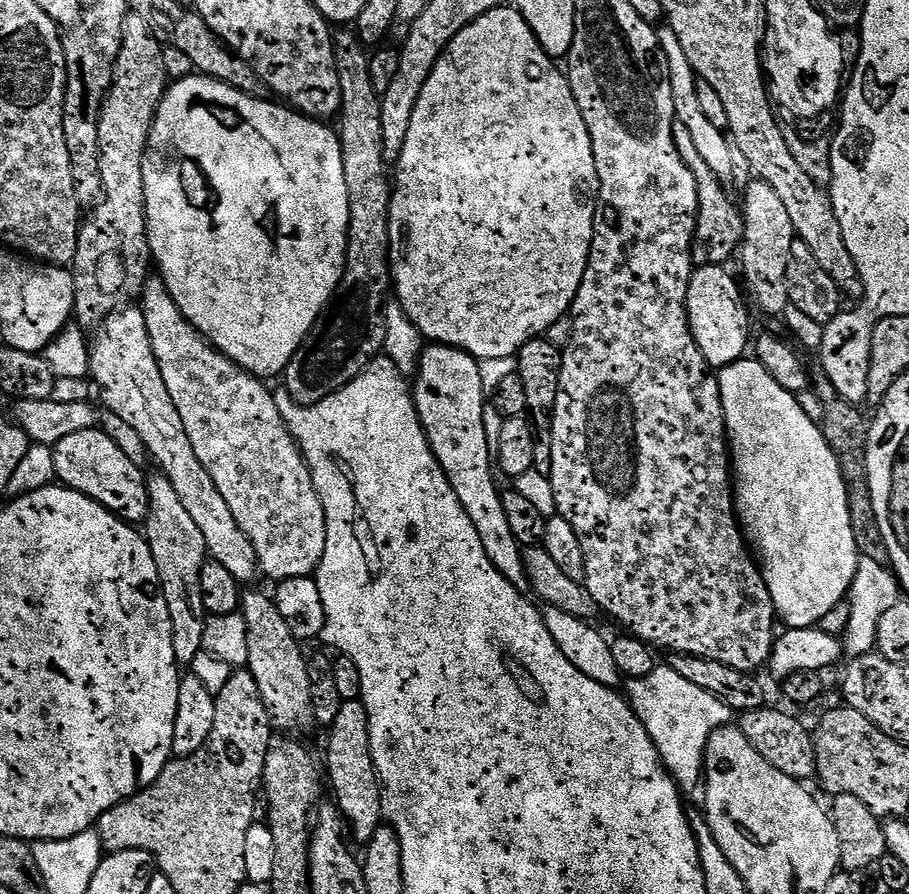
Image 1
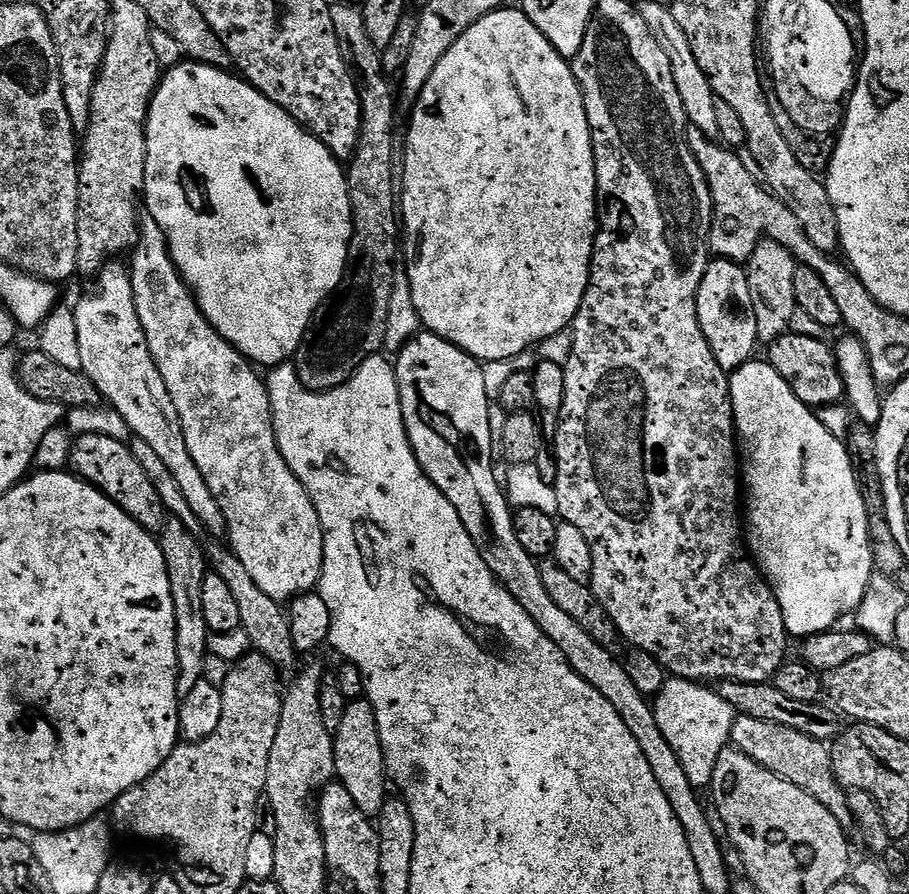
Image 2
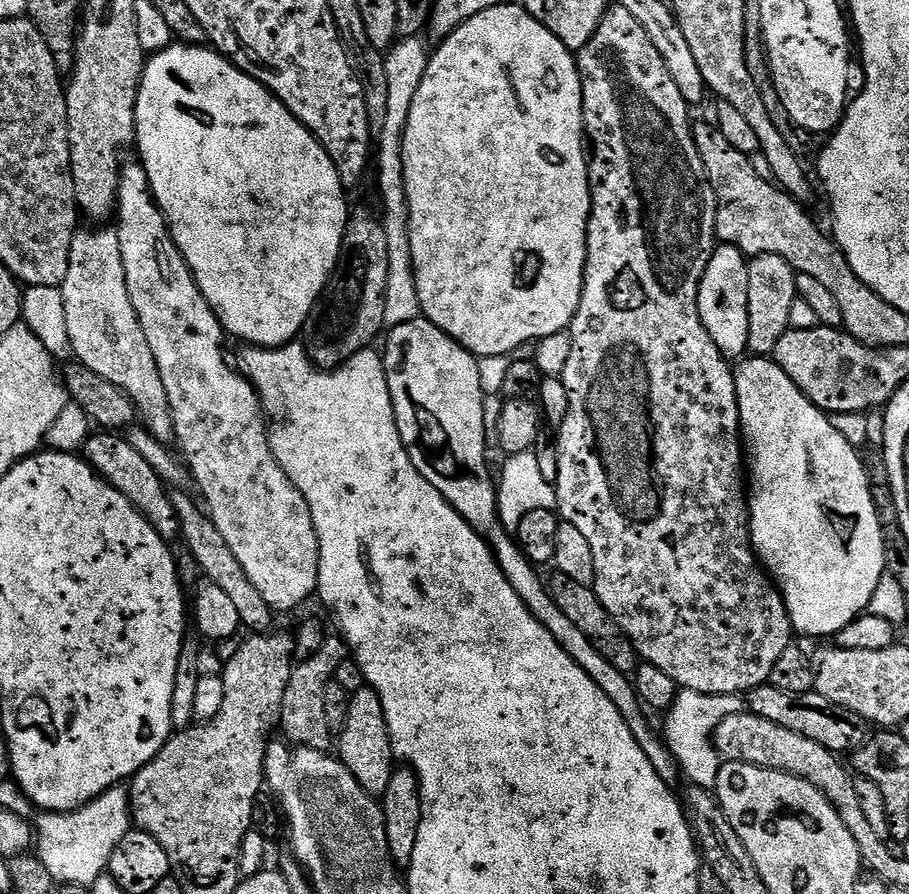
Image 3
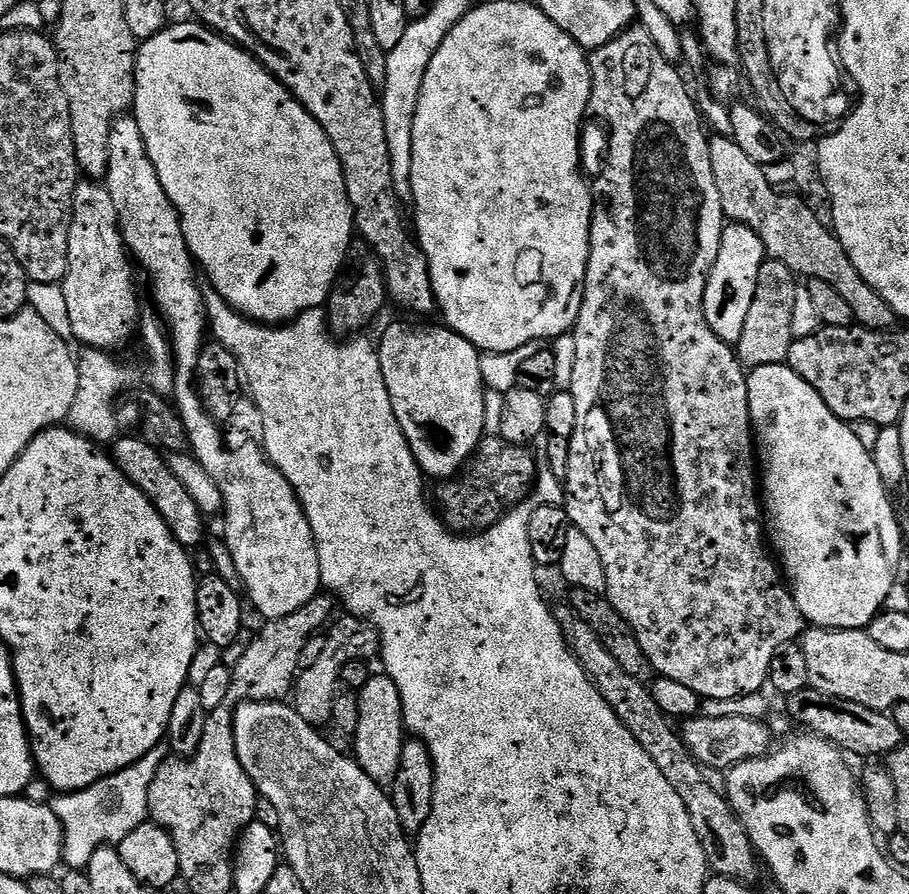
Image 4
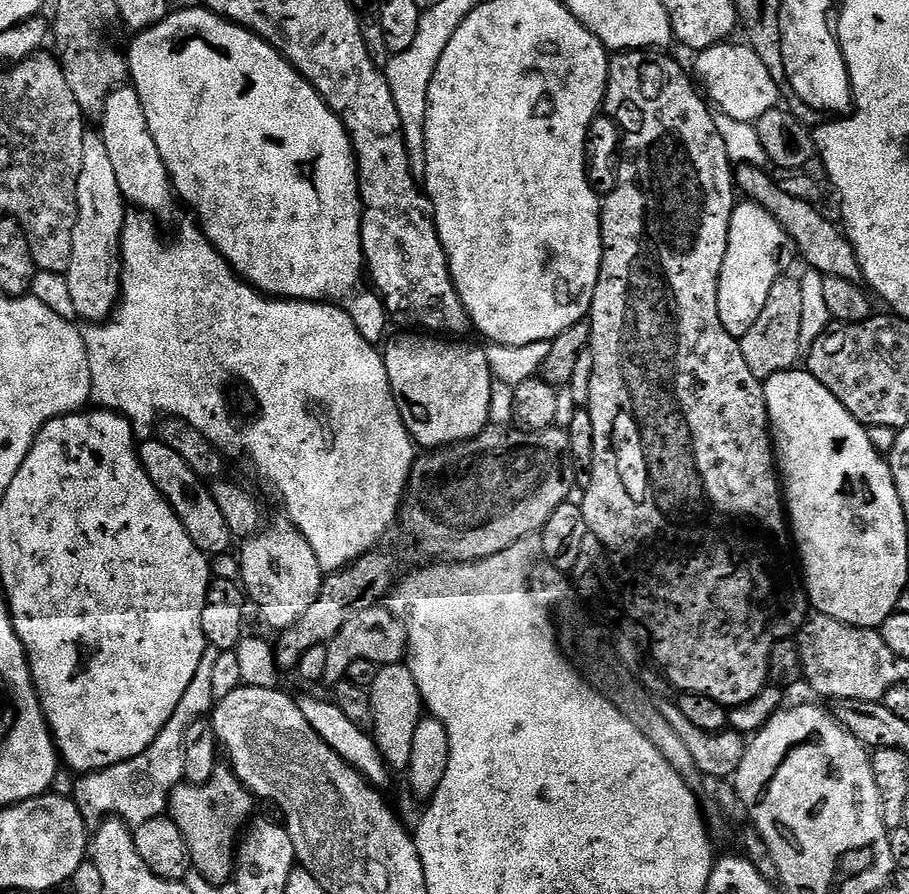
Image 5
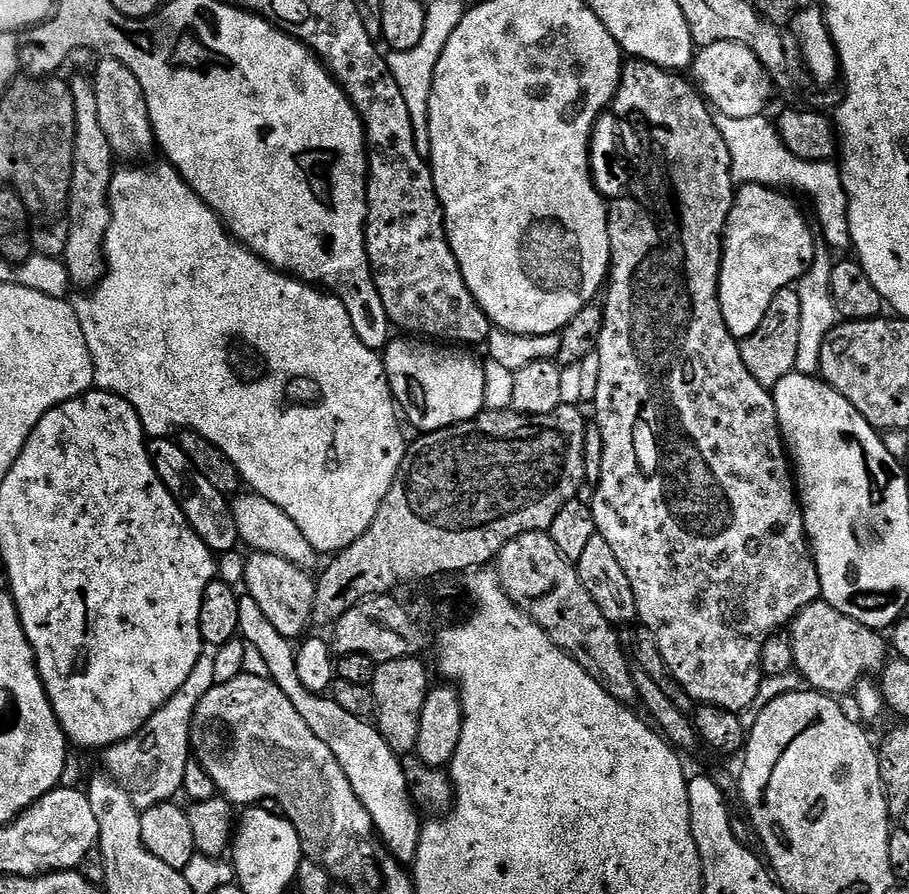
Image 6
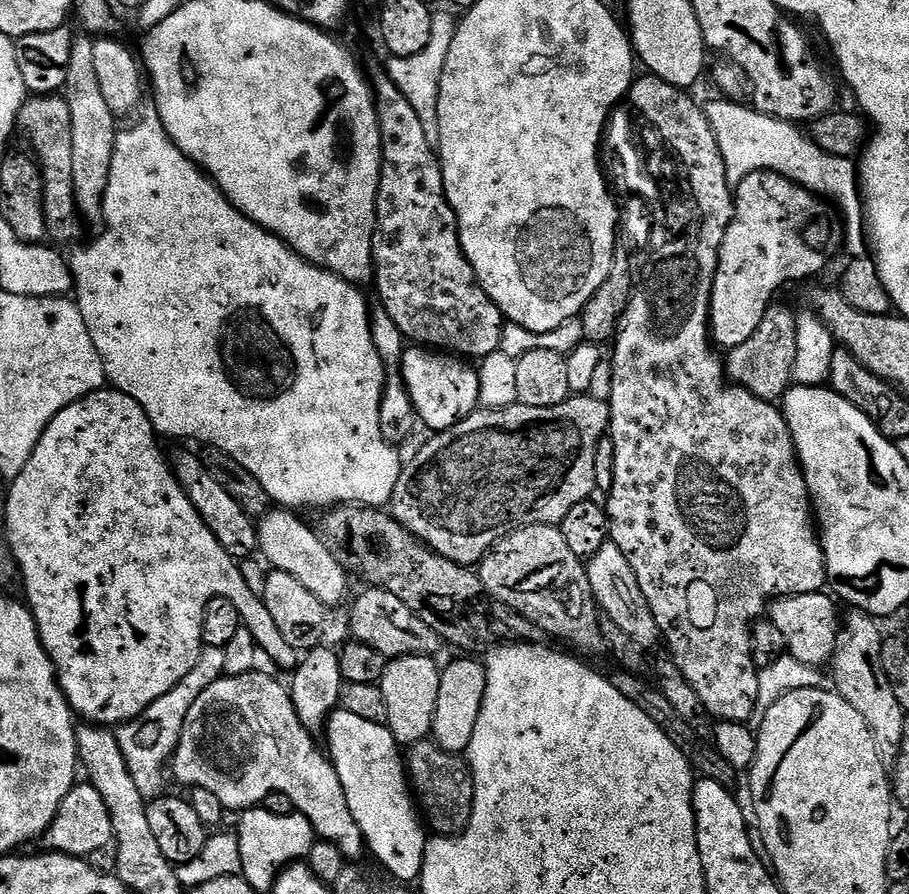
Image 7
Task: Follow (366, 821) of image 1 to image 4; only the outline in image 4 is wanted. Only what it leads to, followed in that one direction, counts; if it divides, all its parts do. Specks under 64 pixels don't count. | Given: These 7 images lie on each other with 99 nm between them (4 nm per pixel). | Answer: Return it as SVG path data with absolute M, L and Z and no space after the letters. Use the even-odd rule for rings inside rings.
M374 674L366 682L366 686L358 689L358 726L355 736L351 737L351 751L358 766L374 782L382 786L390 786L398 774L398 762L402 762L402 746L406 739L404 715L402 714L402 698L398 694L398 686L386 674Z

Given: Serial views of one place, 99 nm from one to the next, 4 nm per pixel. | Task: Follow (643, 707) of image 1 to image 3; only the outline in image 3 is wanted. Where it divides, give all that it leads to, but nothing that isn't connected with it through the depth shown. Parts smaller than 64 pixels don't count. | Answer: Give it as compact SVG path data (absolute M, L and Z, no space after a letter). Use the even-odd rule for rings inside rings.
M689 688L677 691L676 701L668 709L664 720L662 739L674 754L676 765L680 767L683 779L689 785L713 791L716 787L722 758L715 748L716 728L727 716L745 711L746 704L740 696L715 696L702 694Z

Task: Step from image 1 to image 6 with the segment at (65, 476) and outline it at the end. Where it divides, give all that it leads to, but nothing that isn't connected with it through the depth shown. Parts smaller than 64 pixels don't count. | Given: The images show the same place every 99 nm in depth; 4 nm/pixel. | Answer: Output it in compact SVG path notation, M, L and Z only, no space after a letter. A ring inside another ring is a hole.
M149 439L148 453L158 478L162 478L166 490L170 490L170 494L174 494L182 514L186 514L186 522L190 522L190 526L198 534L198 538L202 538L202 542L206 542L206 546L213 554L234 551L241 541L238 526L234 526L234 514L229 497L223 496L221 492L214 490L214 486L210 486L210 478L203 476L194 466L194 462L190 462L190 458L186 458L186 454L180 449L179 443L175 439Z

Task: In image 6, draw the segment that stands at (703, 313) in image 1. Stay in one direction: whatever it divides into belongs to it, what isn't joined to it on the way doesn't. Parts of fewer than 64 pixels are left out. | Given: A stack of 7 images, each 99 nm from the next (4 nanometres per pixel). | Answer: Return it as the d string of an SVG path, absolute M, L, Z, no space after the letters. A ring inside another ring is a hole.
M746 184L736 188L728 225L724 228L724 255L720 257L720 309L728 332L737 341L745 340L758 330L758 326L762 326L762 318L766 318L766 310L770 310L774 294L800 281L818 251L818 244L812 241L812 232L803 214L788 196L791 195L766 184Z

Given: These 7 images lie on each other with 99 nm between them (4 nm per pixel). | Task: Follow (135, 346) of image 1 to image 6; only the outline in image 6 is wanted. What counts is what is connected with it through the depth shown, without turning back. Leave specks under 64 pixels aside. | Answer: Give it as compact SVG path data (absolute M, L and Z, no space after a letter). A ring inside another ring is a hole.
M84 76L71 77L70 87L74 98L76 133L72 185L68 195L68 241L62 261L68 268L71 283L80 290L91 290L99 284L106 271L104 243L112 221L108 191L114 171L114 153L98 118L98 98L94 94L92 80Z

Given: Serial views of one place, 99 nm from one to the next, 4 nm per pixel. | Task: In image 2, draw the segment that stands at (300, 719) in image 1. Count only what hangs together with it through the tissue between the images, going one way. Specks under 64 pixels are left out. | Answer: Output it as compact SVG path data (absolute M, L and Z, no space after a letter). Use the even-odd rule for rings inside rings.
M220 542L212 543L216 544L207 545L206 559L211 571L216 572L217 576L230 586L230 591L234 594L235 601L238 602L240 628L249 636L251 647L259 655L266 657L271 664L276 665L277 669L284 670L284 668L290 667L298 659L298 653L294 642L291 641L289 617L286 615L281 601L270 598L270 594L266 594L257 586L254 578L250 578L246 566L242 566L242 562L238 562L231 547L225 546L223 543L220 545Z

